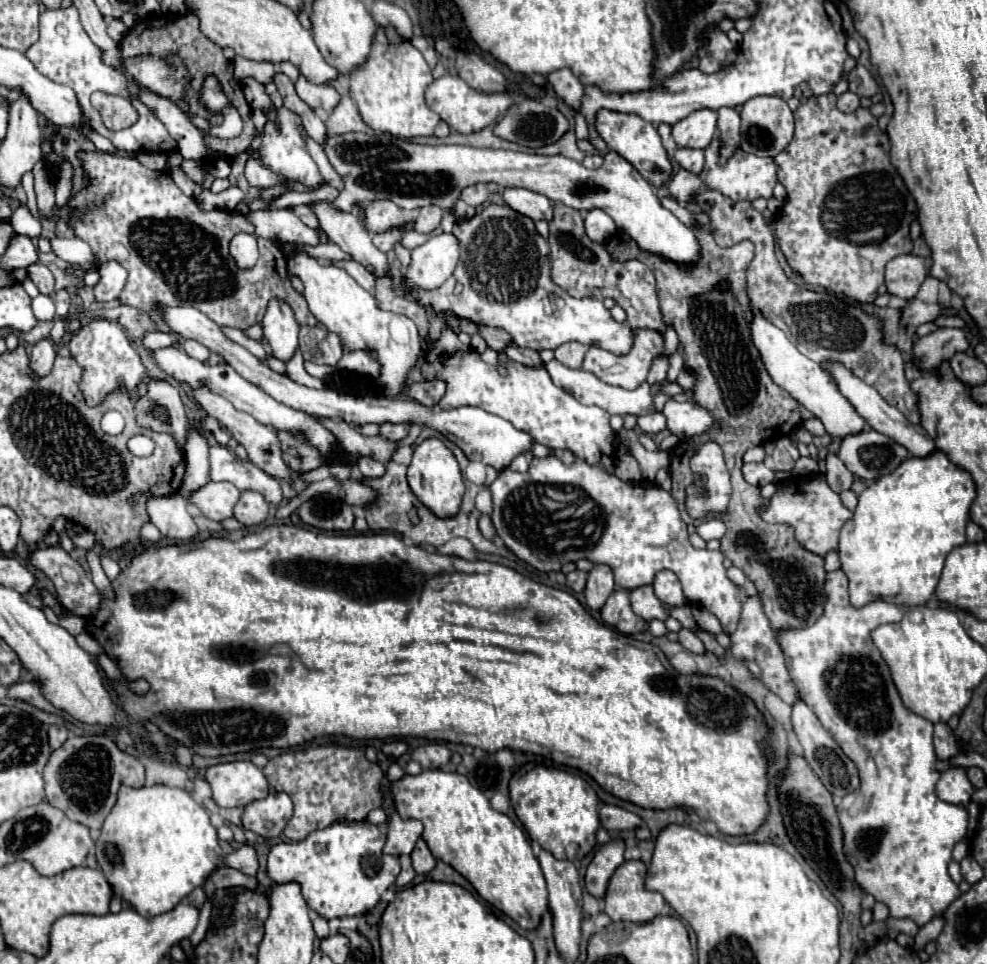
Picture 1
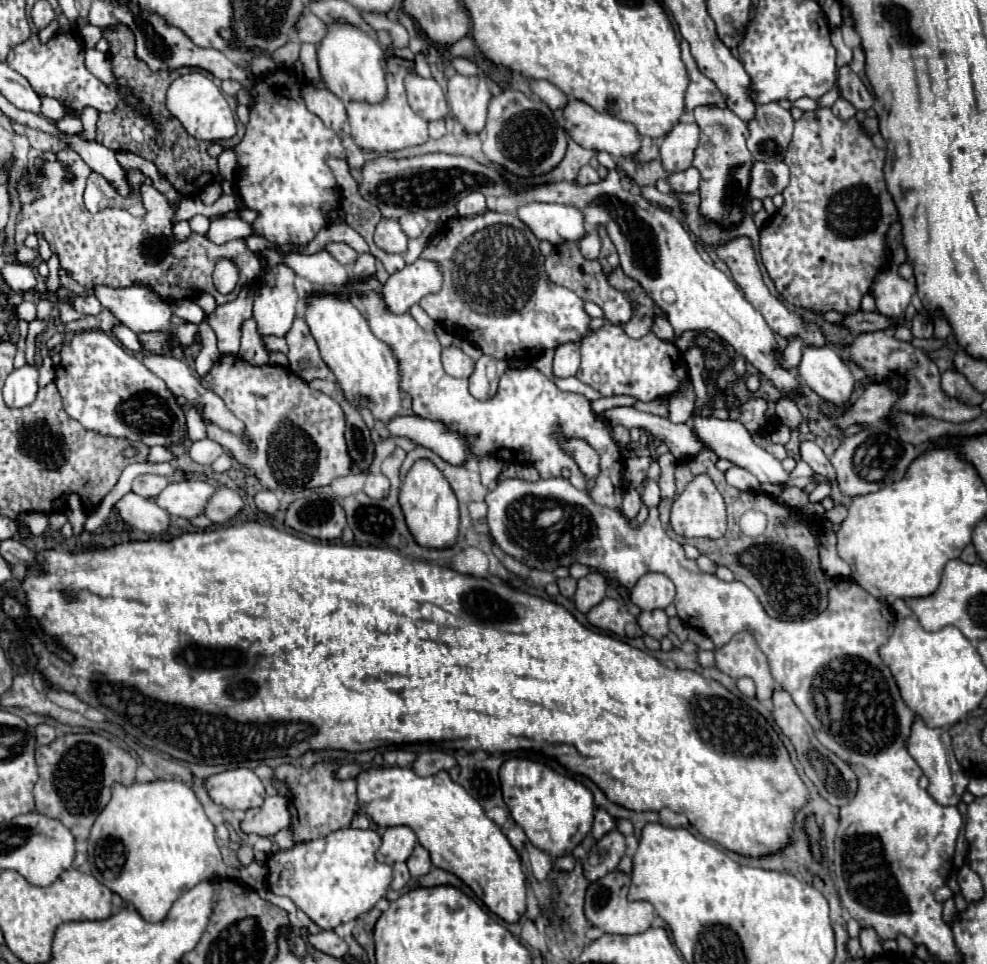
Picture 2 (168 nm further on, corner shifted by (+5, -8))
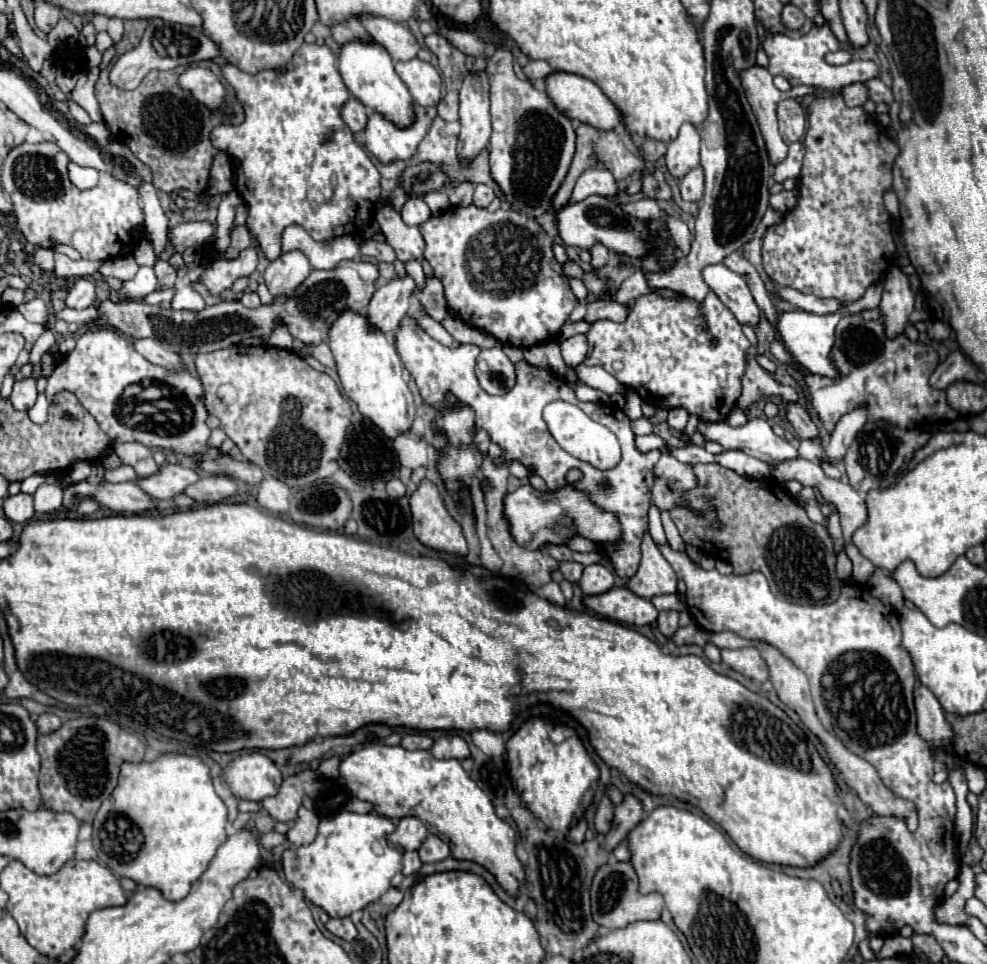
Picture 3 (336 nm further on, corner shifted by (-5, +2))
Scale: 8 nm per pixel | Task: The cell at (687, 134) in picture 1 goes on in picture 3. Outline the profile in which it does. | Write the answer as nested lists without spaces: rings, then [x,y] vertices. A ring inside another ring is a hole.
[[[684,123],[680,127],[678,137],[668,143],[668,153],[666,153],[668,171],[676,179],[682,179],[690,169],[700,165],[700,155],[698,153],[700,153],[698,129],[692,123]]]

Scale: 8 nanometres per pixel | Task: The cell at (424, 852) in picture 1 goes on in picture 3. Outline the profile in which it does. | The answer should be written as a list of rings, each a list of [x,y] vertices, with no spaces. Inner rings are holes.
[[[428,835],[426,841],[422,843],[422,847],[418,849],[418,853],[420,853],[422,863],[436,863],[436,861],[446,859],[450,855],[450,849],[448,849],[448,845],[440,837]]]

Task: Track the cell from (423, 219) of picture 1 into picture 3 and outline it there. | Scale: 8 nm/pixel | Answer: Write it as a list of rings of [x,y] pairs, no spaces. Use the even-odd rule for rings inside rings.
[[[408,199],[400,211],[402,219],[408,223],[408,225],[422,225],[430,219],[430,207],[426,205],[426,201],[422,199]]]

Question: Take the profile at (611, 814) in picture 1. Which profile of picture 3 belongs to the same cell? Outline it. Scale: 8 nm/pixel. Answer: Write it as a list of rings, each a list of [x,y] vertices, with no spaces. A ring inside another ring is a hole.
[[[602,797],[602,801],[598,803],[598,809],[596,809],[596,817],[594,817],[596,831],[598,833],[610,831],[612,817],[614,817],[614,805],[612,805],[612,801],[608,797]]]

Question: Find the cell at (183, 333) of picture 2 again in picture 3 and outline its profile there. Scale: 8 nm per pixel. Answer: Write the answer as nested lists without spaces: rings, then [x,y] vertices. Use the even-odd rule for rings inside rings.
[[[190,267],[178,271],[176,279],[176,295],[172,299],[172,309],[186,309],[186,311],[202,311],[206,307],[202,295],[190,287],[190,277],[198,277]]]

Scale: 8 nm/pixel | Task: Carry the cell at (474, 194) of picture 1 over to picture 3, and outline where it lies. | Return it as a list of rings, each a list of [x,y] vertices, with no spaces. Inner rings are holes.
[[[476,185],[474,187],[474,205],[478,207],[488,207],[494,199],[494,189],[488,187],[488,185]]]

